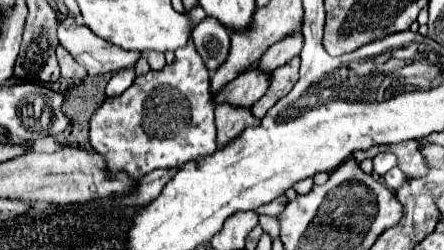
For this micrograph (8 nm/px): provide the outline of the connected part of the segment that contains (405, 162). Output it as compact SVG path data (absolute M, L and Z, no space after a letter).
M402 141L398 145L376 145L374 149L370 149L366 155L366 151L354 151L352 157L356 161L366 159L366 157L374 157L378 151L392 151L398 157L398 167L402 169L402 173L406 173L406 177L422 177L426 175L426 161L422 157L422 153L418 151L418 143L416 141Z

